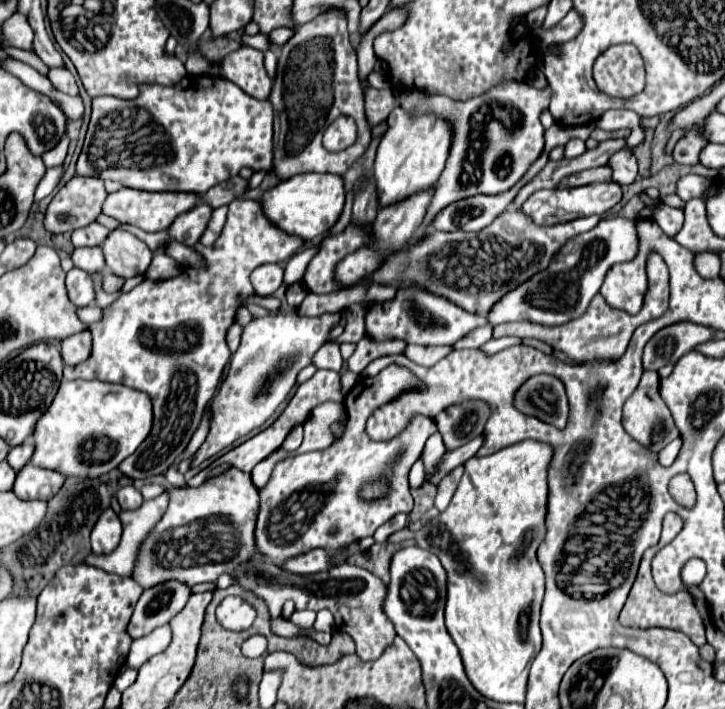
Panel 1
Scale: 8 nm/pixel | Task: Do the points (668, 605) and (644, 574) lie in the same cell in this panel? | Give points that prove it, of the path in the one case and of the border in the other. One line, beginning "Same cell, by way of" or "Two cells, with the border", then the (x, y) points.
Same cell, by way of (667, 606)

